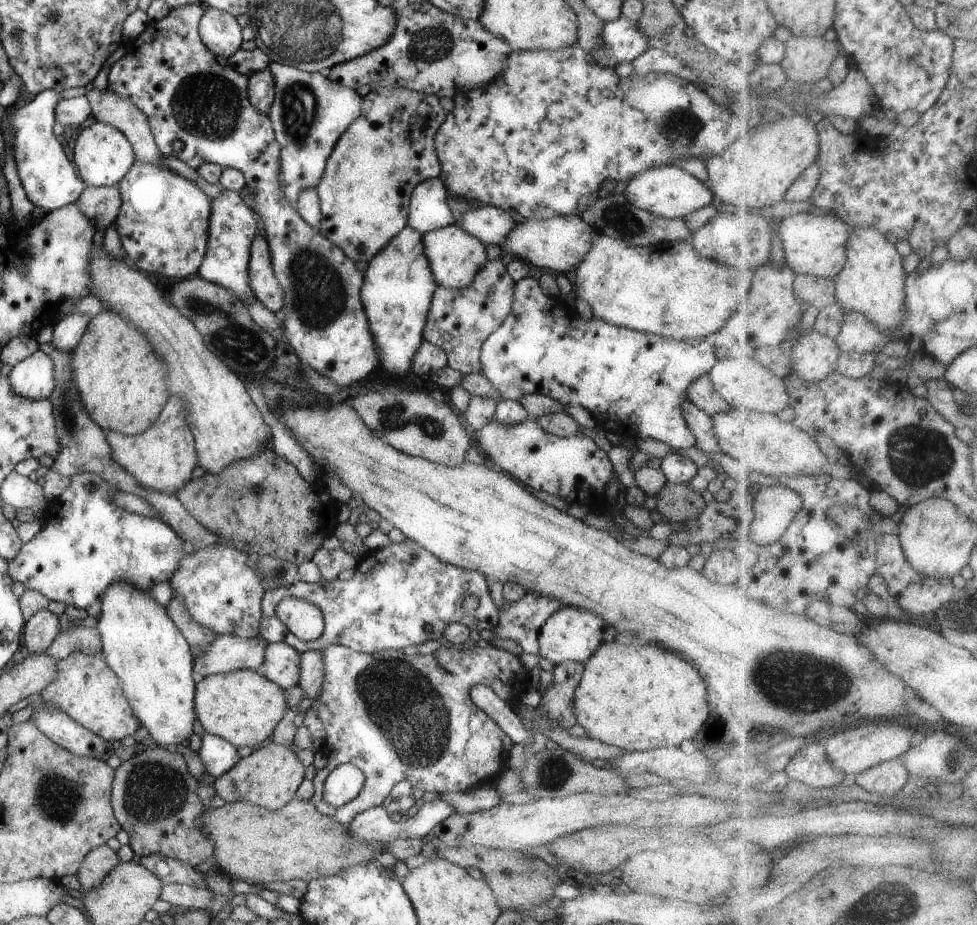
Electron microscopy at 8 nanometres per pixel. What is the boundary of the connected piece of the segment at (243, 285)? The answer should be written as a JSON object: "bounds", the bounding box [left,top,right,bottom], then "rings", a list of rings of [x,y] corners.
{"bounds":[197,190,257,301],"rings":[[[223,190],[219,197],[212,199],[212,214],[209,220],[207,251],[200,263],[197,275],[214,284],[228,289],[240,300],[252,301],[255,294],[249,283],[248,263],[251,242],[256,238],[257,214],[243,201],[240,193]]]}

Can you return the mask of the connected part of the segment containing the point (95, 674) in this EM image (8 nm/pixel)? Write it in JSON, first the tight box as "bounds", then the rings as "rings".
{"bounds":[40,651,141,742],"rings":[[[76,651],[68,658],[57,661],[57,667],[59,675],[56,680],[40,692],[49,705],[60,707],[78,724],[107,742],[134,736],[141,722],[133,713],[133,708],[122,690],[120,678],[107,665],[102,653],[85,655]]]}

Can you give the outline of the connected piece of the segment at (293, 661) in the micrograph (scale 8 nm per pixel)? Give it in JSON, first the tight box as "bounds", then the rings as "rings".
{"bounds":[260,641,301,690],"rings":[[[284,641],[268,643],[260,671],[266,678],[285,690],[299,682],[301,654]]]}

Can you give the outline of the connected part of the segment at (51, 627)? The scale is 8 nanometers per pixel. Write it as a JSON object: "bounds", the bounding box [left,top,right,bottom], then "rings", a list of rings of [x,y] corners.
{"bounds":[22,609,60,655],"rings":[[[48,609],[38,611],[30,620],[25,621],[22,631],[22,644],[30,655],[46,652],[60,632],[60,619]]]}

